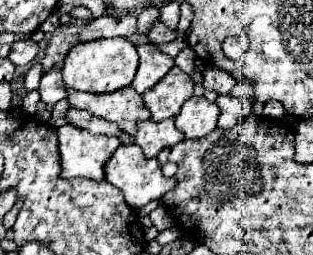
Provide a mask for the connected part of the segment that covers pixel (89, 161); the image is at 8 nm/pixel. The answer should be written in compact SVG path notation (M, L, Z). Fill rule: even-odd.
M74 125L58 127L62 177L86 177L94 181L104 179L104 165L110 155L120 147L118 137L92 135Z

